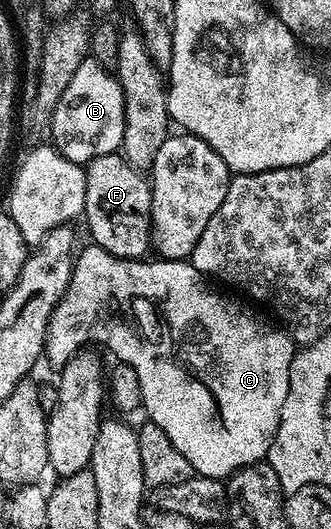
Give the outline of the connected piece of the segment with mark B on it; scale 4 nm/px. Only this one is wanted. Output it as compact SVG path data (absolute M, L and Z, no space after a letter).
M94 57L85 58L62 93L53 115L51 139L65 158L80 165L97 157L116 154L122 148L125 133L123 90L118 78Z

